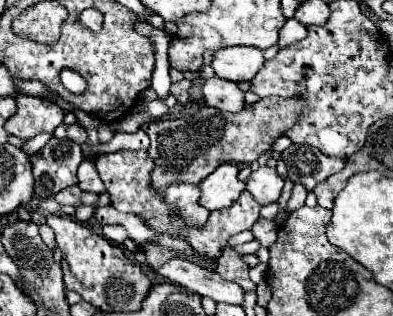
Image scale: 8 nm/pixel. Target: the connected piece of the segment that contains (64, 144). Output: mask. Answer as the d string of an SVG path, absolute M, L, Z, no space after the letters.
M53 137L39 155L31 157L35 175L35 197L51 197L65 187L77 185L77 167L83 161L81 147L71 139Z

